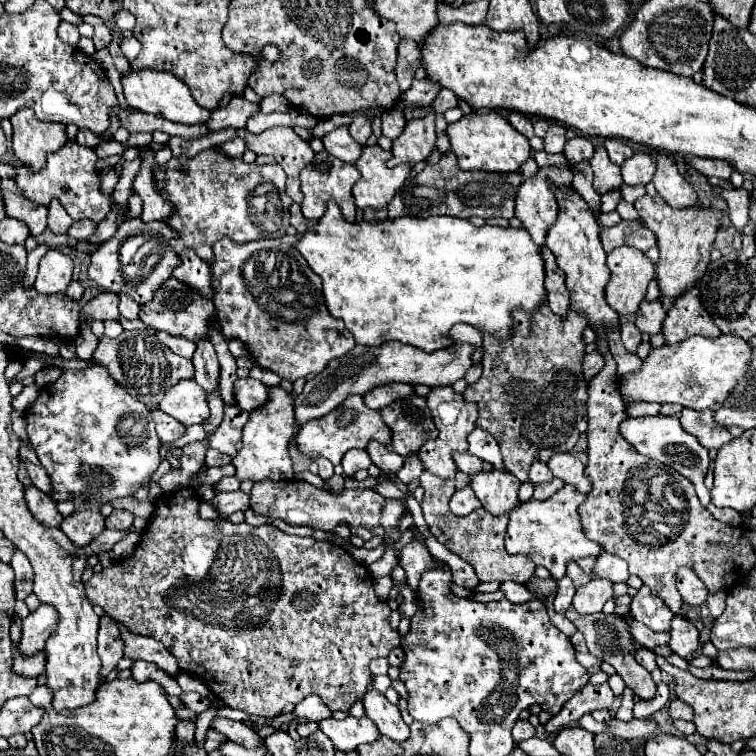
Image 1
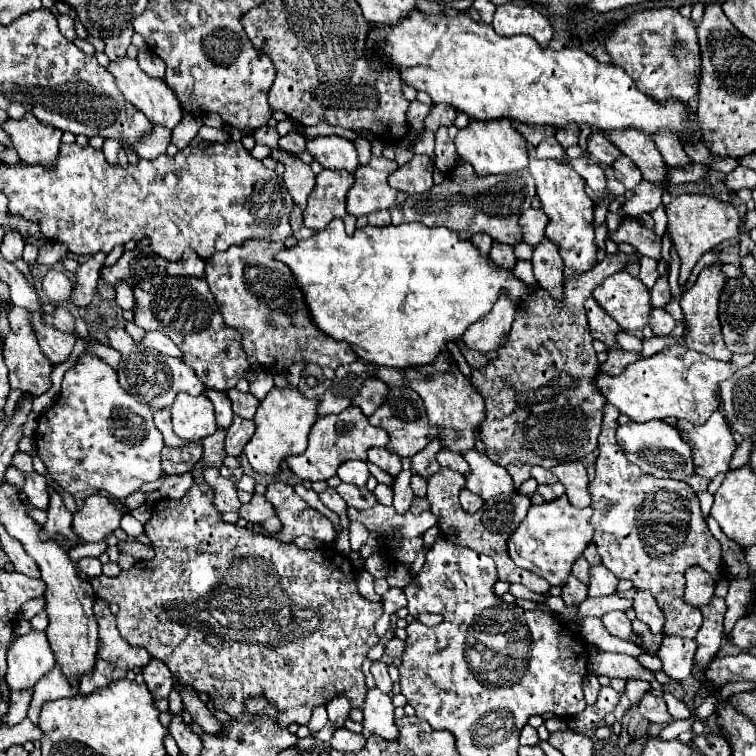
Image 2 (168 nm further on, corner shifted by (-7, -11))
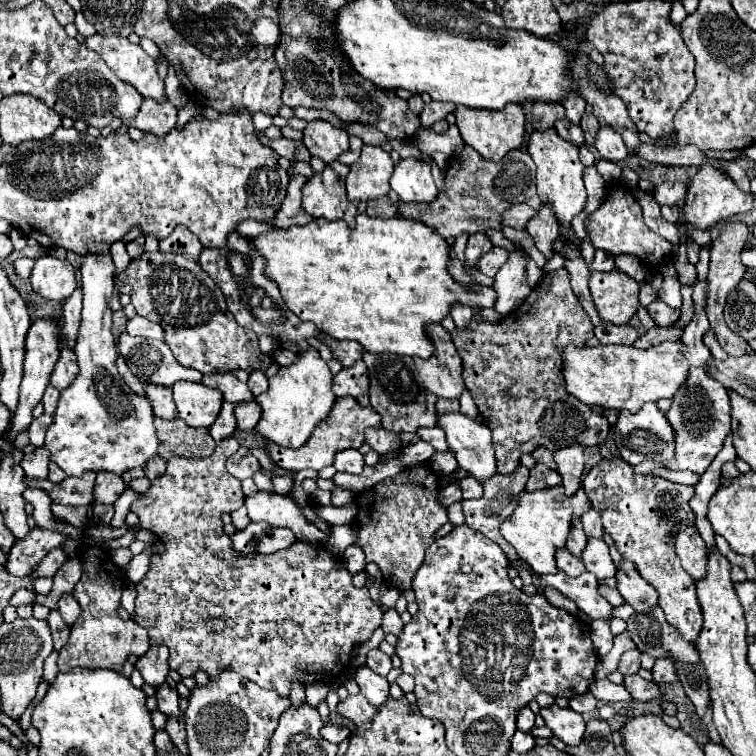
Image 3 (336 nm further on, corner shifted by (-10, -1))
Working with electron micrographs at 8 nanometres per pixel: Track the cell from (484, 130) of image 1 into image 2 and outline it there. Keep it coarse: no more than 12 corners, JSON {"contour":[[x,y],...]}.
{"contour":[[508,119],[458,131],[460,159],[476,175],[528,167],[526,141]]}

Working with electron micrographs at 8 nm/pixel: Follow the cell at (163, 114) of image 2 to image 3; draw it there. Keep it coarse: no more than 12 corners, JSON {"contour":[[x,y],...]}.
{"contour":[[123,37],[83,45],[143,97],[165,101],[155,61]]}

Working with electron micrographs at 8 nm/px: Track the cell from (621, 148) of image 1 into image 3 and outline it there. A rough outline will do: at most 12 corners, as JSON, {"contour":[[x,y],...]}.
{"contour":[[585,113],[581,117],[581,129],[587,147],[593,149],[599,123],[595,115]]}

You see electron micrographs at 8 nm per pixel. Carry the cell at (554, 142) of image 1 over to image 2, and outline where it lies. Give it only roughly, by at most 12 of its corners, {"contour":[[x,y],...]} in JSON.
{"contour":[[580,127],[556,131],[562,149],[578,145]]}

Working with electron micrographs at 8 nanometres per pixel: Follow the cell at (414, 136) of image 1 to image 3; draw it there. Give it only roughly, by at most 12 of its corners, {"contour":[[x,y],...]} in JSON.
{"contour":[[415,159],[395,165],[391,189],[403,203],[439,195],[431,167]]}

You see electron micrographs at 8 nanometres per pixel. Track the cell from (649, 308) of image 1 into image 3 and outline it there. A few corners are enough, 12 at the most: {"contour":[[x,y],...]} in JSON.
{"contour":[[663,301],[647,307],[651,319],[661,327],[677,323],[679,309]]}

